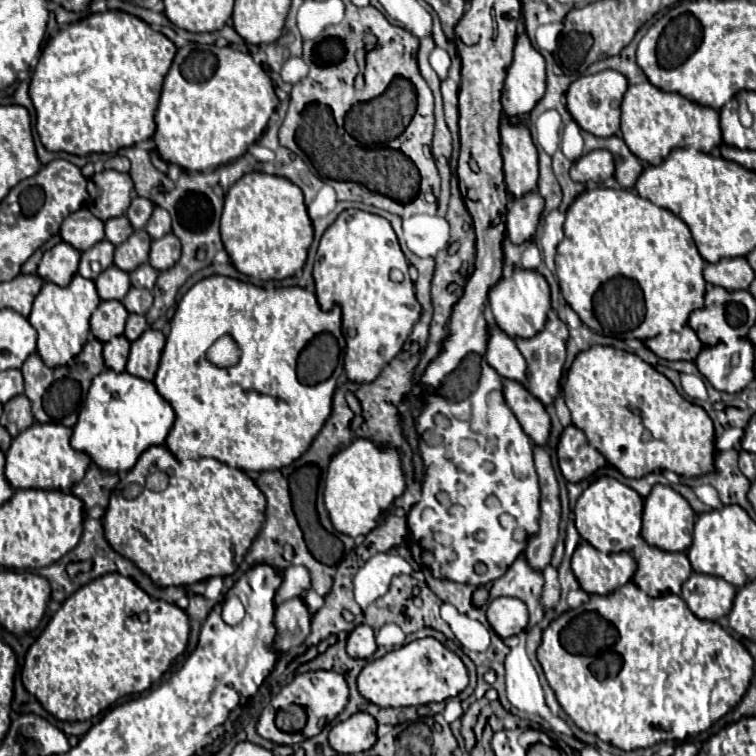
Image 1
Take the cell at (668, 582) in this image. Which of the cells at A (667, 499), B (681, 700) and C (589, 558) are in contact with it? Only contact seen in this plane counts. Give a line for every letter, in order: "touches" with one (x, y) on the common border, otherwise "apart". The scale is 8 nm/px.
A: touches (661, 548)
B: touches (649, 594)
C: touches (636, 564)

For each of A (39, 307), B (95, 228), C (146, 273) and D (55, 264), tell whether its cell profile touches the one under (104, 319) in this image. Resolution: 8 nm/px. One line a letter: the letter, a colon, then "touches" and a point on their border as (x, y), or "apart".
A: touches (90, 316)
B: apart
C: apart
D: apart

